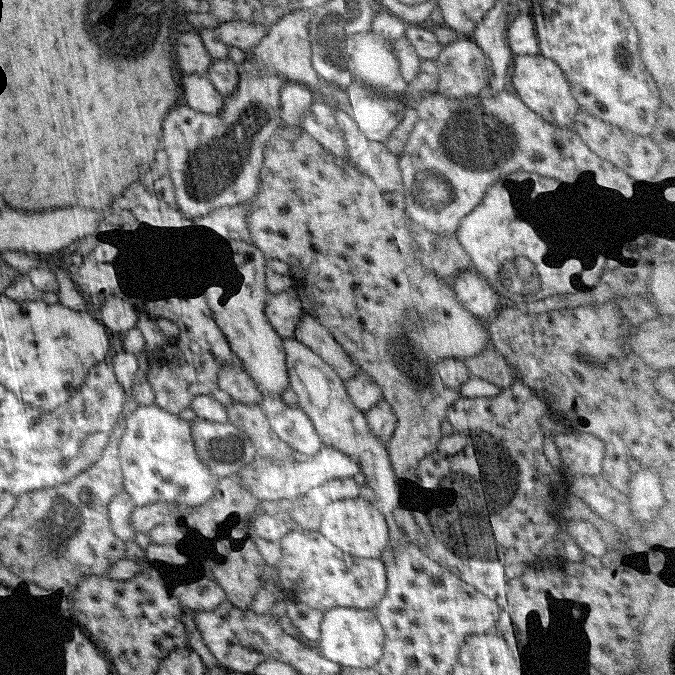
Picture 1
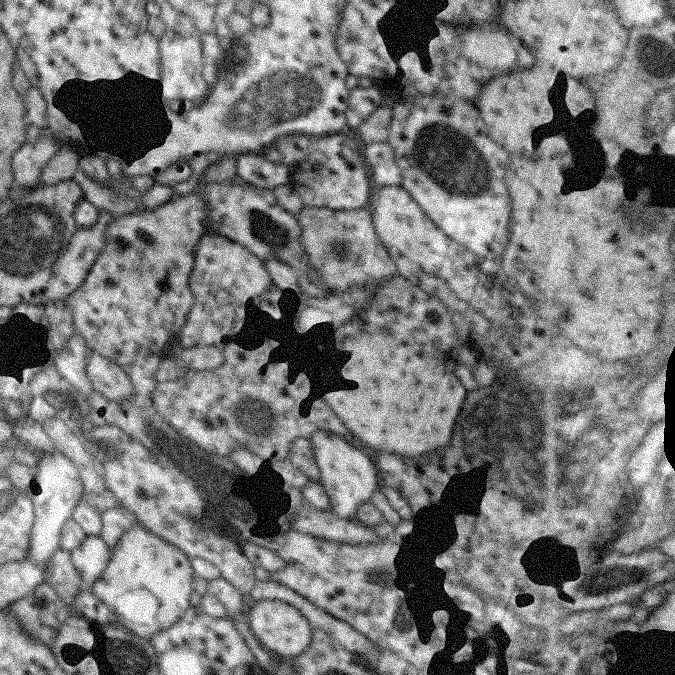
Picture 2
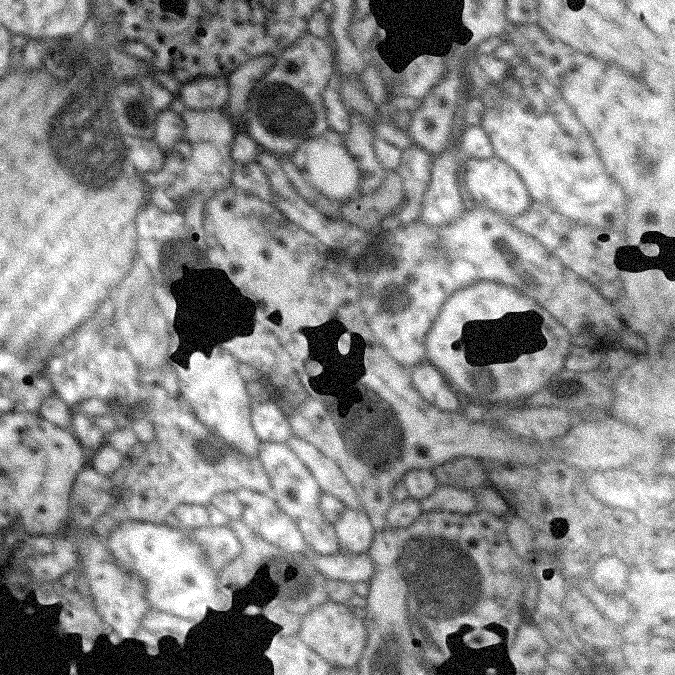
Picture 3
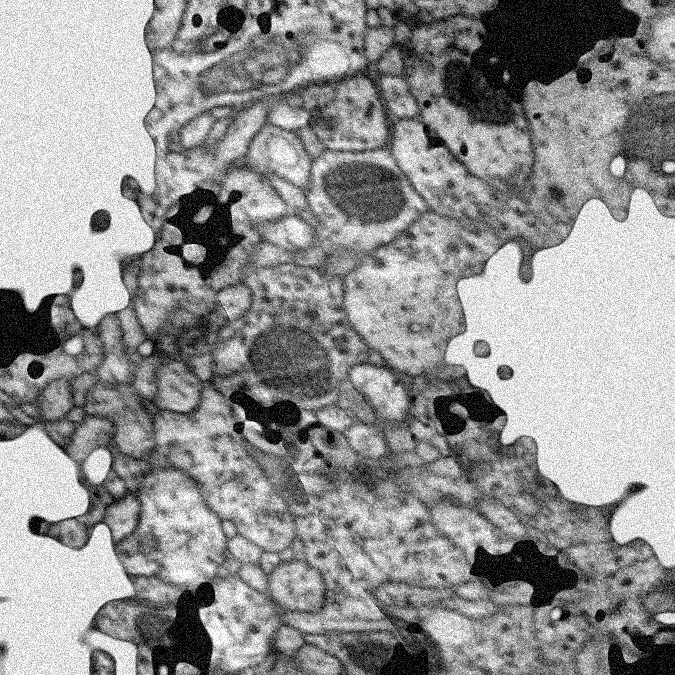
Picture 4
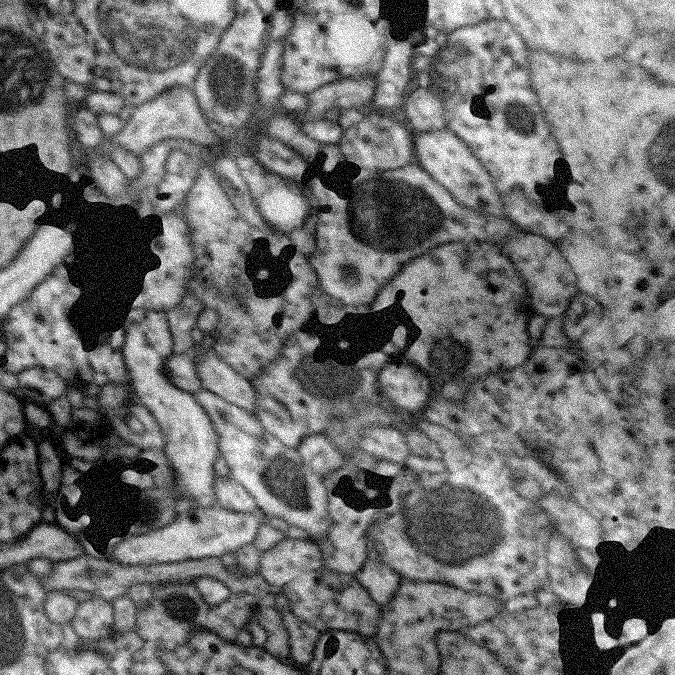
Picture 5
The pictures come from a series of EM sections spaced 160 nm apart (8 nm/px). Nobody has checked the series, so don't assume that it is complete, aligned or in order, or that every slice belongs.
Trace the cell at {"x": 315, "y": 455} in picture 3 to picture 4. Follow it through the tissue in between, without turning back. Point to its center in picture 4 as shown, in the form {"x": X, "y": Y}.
{"x": 180, "y": 391}

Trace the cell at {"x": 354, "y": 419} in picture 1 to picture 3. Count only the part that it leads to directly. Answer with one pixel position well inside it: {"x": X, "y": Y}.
{"x": 293, "y": 486}

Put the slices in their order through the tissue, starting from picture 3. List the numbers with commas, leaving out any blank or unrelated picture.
3, 1, 5, 4, 2

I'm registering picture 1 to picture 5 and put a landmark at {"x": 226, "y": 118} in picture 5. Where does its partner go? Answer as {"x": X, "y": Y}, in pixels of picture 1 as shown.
{"x": 339, "y": 68}

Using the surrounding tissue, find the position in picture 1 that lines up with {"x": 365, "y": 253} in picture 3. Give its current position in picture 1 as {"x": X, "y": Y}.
{"x": 404, "y": 143}

